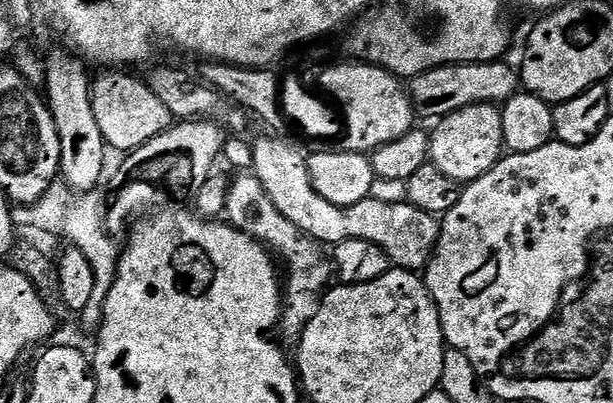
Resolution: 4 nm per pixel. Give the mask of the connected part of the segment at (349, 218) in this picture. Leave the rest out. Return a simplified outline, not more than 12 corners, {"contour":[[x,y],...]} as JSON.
{"contour":[[267,135],[253,176],[327,247],[377,243],[392,266],[426,270],[440,222],[406,200],[334,205],[307,157]]}

